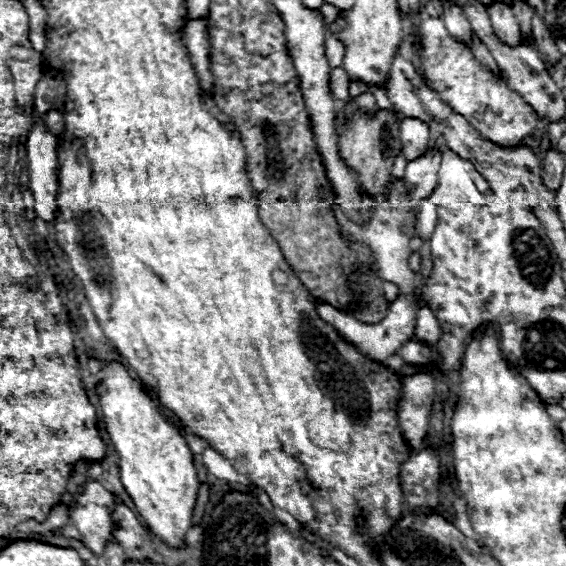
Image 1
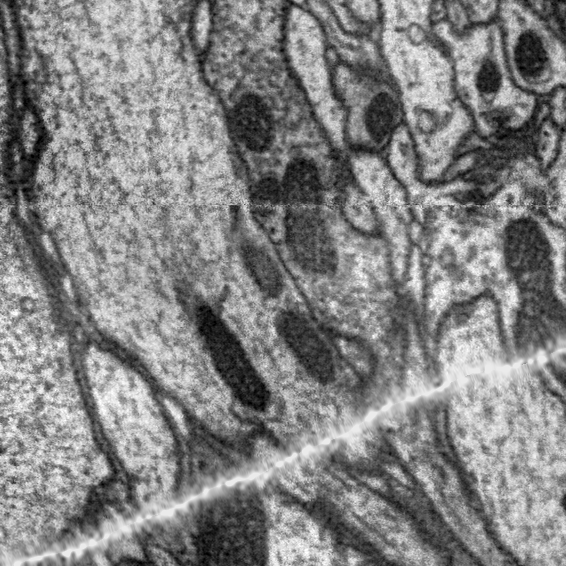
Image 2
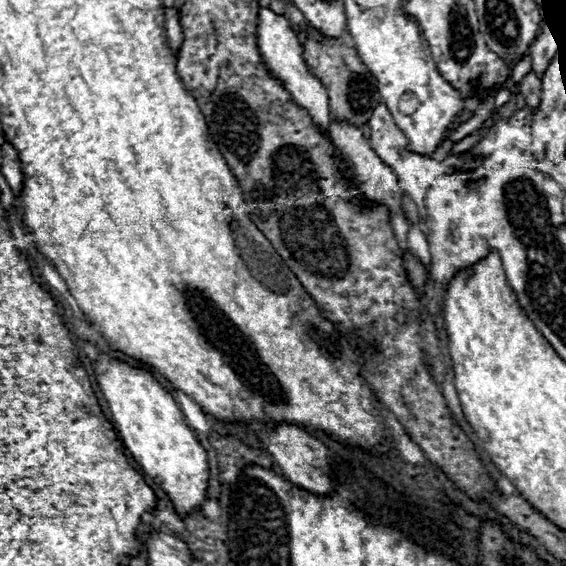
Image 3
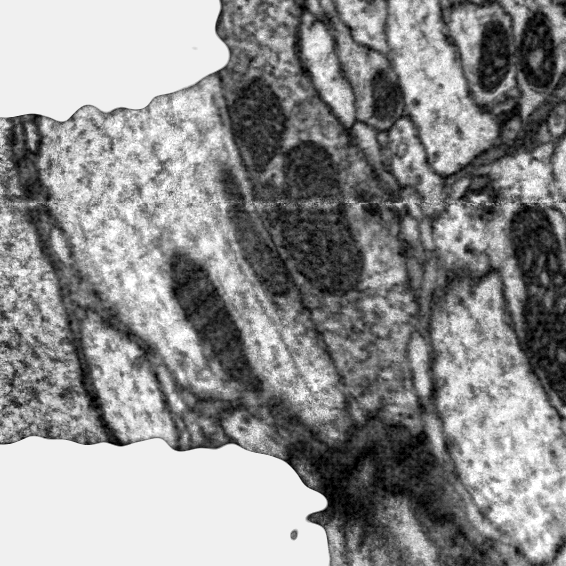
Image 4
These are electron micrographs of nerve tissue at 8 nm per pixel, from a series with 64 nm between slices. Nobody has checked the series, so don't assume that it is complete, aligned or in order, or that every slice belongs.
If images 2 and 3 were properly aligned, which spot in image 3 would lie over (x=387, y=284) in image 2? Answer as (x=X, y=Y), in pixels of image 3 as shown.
(x=393, y=266)

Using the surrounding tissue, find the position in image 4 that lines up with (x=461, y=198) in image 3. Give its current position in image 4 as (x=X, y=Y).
(x=471, y=225)

